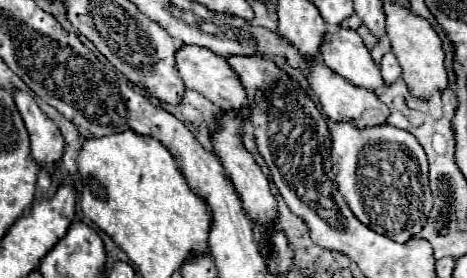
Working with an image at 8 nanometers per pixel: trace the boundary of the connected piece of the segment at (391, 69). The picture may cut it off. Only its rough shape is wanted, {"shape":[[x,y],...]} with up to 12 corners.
{"shape":[[393,52],[381,58],[381,76],[385,86],[391,86],[401,68]]}

